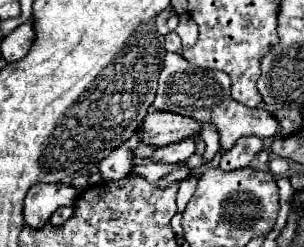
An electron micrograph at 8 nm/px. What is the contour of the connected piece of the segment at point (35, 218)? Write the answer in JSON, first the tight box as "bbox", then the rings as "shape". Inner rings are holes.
{"bbox":[24,183,78,227],"shape":[[[36,183],[32,185],[32,189],[26,195],[26,203],[24,203],[24,221],[32,227],[40,227],[44,225],[50,215],[64,207],[64,205],[74,205],[78,197],[78,191],[72,185],[64,185],[64,183]]]}

